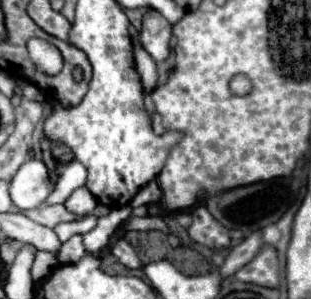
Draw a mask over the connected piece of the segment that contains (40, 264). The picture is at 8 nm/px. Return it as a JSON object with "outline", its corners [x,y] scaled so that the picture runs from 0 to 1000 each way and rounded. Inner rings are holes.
{"outline":[[[125,839],[119,860],[113,860],[113,873],[106,873],[106,893],[100,893],[100,933],[106,933],[106,946],[145,940],[183,886],[190,886],[190,873],[183,873],[183,860],[170,846]]]}

